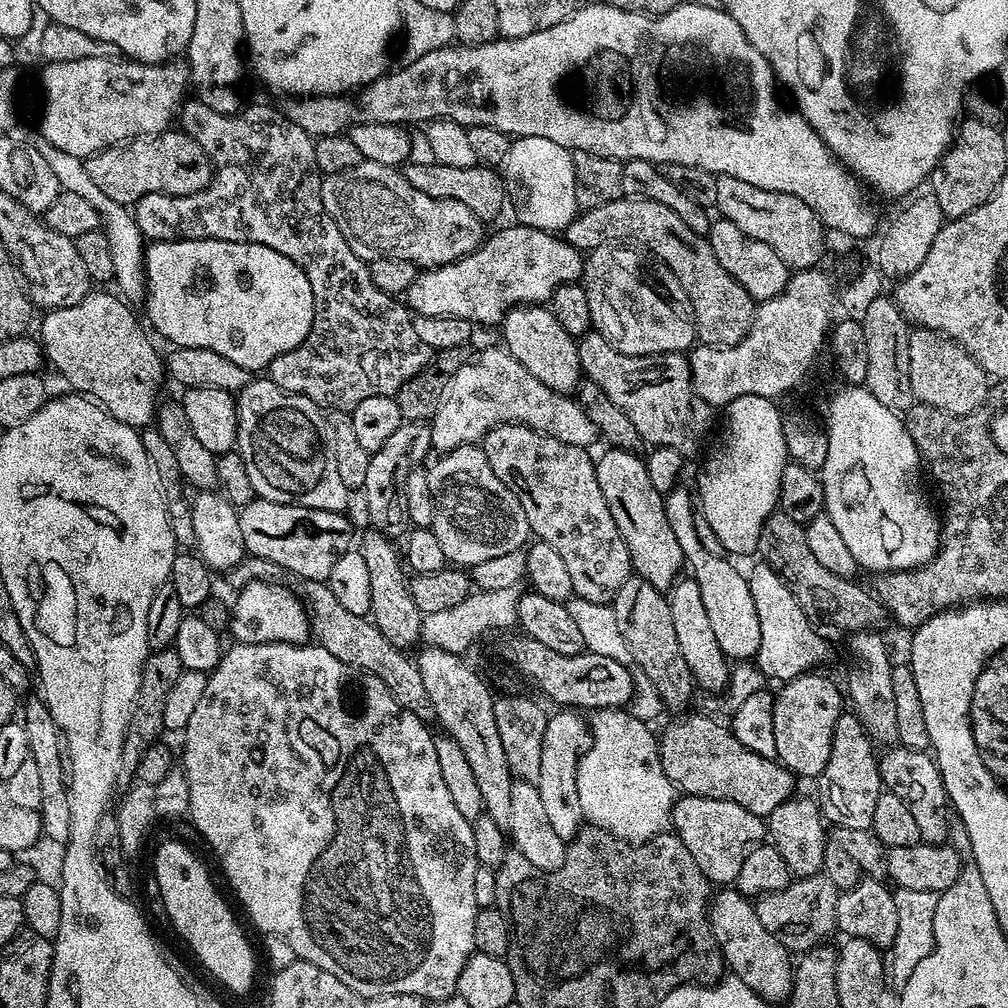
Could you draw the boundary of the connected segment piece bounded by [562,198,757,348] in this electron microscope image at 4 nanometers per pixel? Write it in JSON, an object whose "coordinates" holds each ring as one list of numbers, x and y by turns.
{"coordinates":[[627,198,606,202,606,206,581,211,572,219,570,226,564,229,562,236,570,246,581,250,591,250,609,242,627,242,641,249,649,248,672,271,673,278,680,283,679,291,682,296,684,291,683,299,690,305,690,315,696,322,696,334,701,345,709,348,729,348,742,342,744,335,752,329,756,319,757,301,753,300,752,295,722,268,722,262,714,258,714,250,709,246,707,239,690,230,690,226,686,226,686,222,682,222,682,218,674,214,674,210,660,205,659,202]]}

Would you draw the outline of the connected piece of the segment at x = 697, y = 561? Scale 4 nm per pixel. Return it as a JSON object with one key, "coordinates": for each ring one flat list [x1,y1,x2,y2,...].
{"coordinates":[[677,486,665,495,666,518,673,528,674,538,678,546,682,547,683,556,687,562,691,577,698,582,702,593,702,602,705,603,706,614,709,617,710,630,722,647,725,657,732,662,746,662,753,659,760,648,762,628,760,612,756,610,748,579,730,562,725,555,710,554,704,544,698,539,698,530,694,525,694,512,696,504,694,496,683,488]]}

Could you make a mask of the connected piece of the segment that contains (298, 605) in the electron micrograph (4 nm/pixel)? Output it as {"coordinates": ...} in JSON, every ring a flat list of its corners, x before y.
{"coordinates":[[249,580,243,588,235,593,236,601,232,604,232,640,238,644,269,644,271,641,283,644,307,644,310,640,310,621,307,609,301,597,288,588,276,584,280,582,267,582]]}

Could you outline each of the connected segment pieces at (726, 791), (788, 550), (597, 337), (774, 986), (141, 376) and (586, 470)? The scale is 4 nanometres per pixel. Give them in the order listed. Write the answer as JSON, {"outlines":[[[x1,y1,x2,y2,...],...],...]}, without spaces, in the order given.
{"outlines":[[[708,716,678,719,682,718,674,719,664,733,659,733,658,743,662,770,683,795,734,802,761,818,767,818,780,803,794,796,792,787,798,784,797,777,779,760,762,758,754,754,754,750,746,750,746,746,734,738,727,723,719,724]],[[779,510,766,518,760,535,758,556,782,577,798,600,798,605,813,621,821,620,832,628,841,628,845,634,883,629,886,613,879,600,855,579,832,574,810,551,804,533,805,525,794,522,790,514]],[[589,330,579,337,578,358,581,373,606,390,606,395,625,412,626,418,634,422,645,445,670,446,670,450,685,458,691,458,699,450,704,435,712,428,714,408,694,390,687,355,678,352,657,356,622,354,600,332]],[[724,886,715,893,708,910,708,925,724,956,727,971,736,976,750,990,754,990,763,1000,769,1002,787,1001,792,993,792,973,794,960,788,949,781,946,778,938,762,926,756,913,755,903,749,897,736,891,735,887]],[[93,290,74,306,45,311,38,339,47,363,52,363,64,375,65,382,72,387,69,389,95,400,111,416,118,418,118,422,126,422,126,426,143,430,155,421,158,411,156,391,160,383,166,380,166,364,162,356,156,353,155,346,148,341,135,314,128,309,131,307,119,295,111,296,104,291,108,290]],[[499,424,497,428,491,428,484,435,482,447,490,466,494,469,494,474,498,474,498,478,502,478,502,482,516,495,518,502,522,502,522,510,526,510,531,535,536,540,550,542,550,546,554,546,555,552,562,557,562,562,566,562,566,571,570,573,573,593,586,598,586,602,611,604,612,599,618,594,618,590,622,590,622,582,626,582,628,577,633,575,632,559,630,558,630,550,626,550,626,542,622,538,622,534,618,534,618,526,614,526,614,514,610,514,610,506,606,506,606,498,602,498,602,486,598,486,596,465,593,457,588,457,590,455,589,449,570,446,566,442,558,442,558,438,550,438,546,434,536,432,533,428,528,428,524,424]]]}

